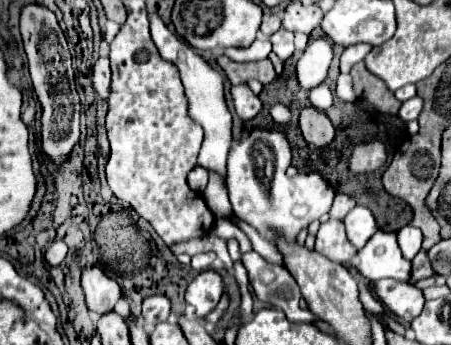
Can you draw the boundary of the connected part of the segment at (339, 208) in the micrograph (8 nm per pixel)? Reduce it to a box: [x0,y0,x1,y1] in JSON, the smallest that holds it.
[331,194,355,220]

